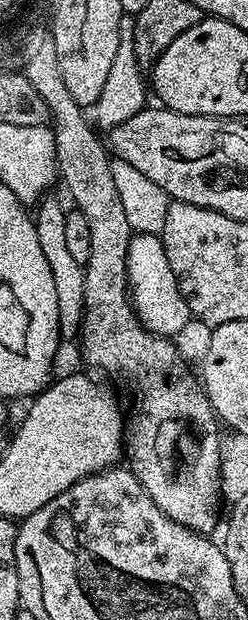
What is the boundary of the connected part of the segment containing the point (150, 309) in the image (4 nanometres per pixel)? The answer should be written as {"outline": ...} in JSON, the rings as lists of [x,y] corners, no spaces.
{"outline":[[[134,234],[128,246],[129,288],[134,313],[146,330],[162,337],[174,338],[191,323],[190,309],[179,292],[178,281],[168,264],[161,237],[154,234]]]}

